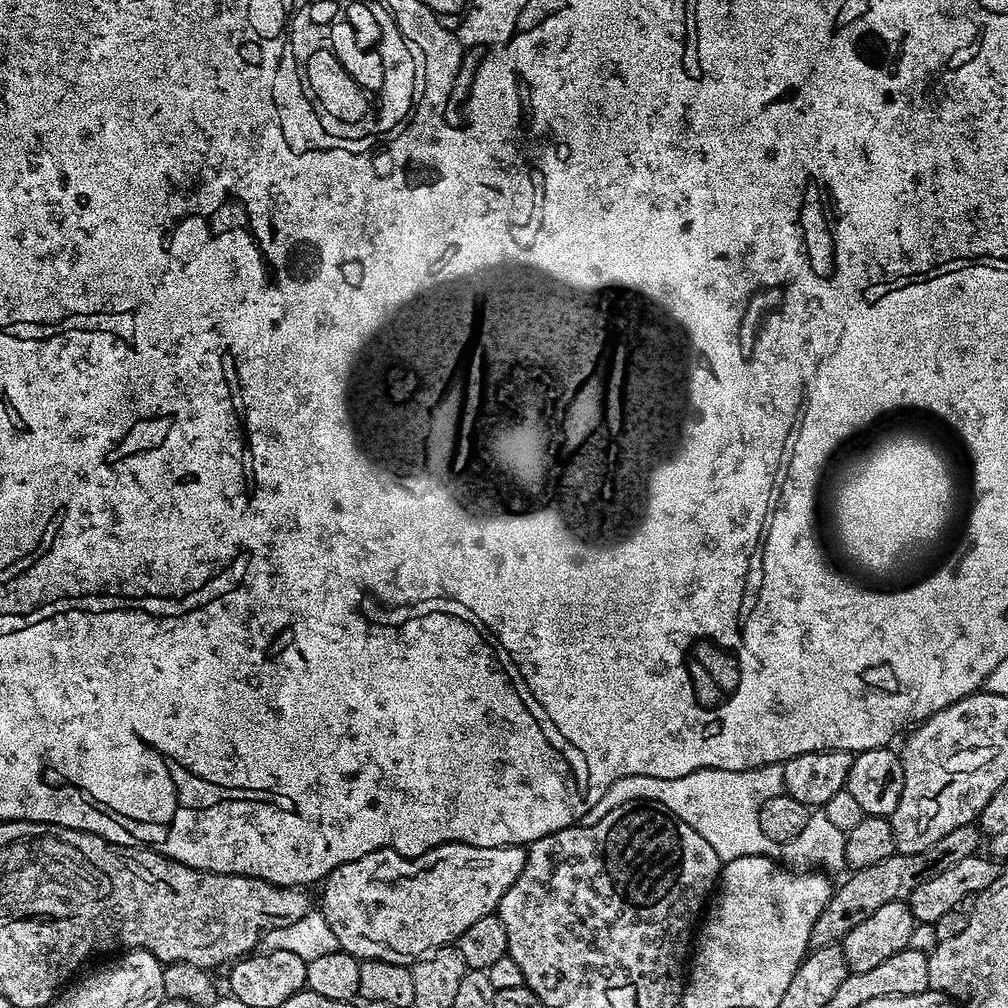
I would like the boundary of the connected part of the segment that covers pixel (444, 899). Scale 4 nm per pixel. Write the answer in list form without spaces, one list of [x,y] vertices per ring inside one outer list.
[[[440,844],[421,856],[403,856],[393,848],[380,848],[354,862],[338,866],[322,881],[322,911],[341,949],[360,960],[381,960],[408,964],[435,948],[451,945],[462,930],[478,918],[493,915],[500,899],[514,886],[526,866],[527,851],[519,844],[505,848],[479,848],[469,844]]]

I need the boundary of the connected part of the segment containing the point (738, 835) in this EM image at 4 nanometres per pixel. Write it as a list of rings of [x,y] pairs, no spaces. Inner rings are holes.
[[[763,764],[760,768],[751,768],[745,772],[703,768],[682,778],[631,776],[618,778],[618,782],[614,782],[610,790],[606,790],[606,794],[602,794],[602,798],[598,798],[598,802],[594,802],[590,810],[586,810],[583,823],[598,822],[606,818],[606,814],[610,814],[614,806],[622,806],[631,800],[651,800],[654,804],[670,809],[675,816],[682,818],[682,822],[686,822],[686,826],[698,830],[698,834],[702,834],[702,838],[710,842],[714,854],[718,854],[722,862],[747,856],[770,856],[777,862],[792,862],[788,860],[796,856],[797,862],[804,864],[800,866],[825,864],[828,868],[843,869],[844,849],[839,843],[828,844],[825,848],[807,848],[804,842],[800,842],[793,847],[791,843],[779,844],[762,834],[762,826],[758,826],[758,810],[762,810],[762,802],[783,795],[783,764]]]

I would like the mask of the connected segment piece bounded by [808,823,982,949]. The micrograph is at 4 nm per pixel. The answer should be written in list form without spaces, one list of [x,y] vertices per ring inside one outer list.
[[[975,823],[966,826],[958,826],[958,830],[950,830],[950,834],[938,838],[934,846],[926,846],[926,850],[918,850],[918,854],[906,854],[885,858],[883,862],[878,862],[874,866],[855,869],[845,878],[841,884],[835,885],[832,897],[826,902],[826,906],[818,918],[814,921],[814,930],[810,930],[809,949],[840,944],[858,922],[866,922],[874,910],[879,910],[881,906],[886,906],[886,902],[907,901],[908,895],[926,878],[934,878],[934,874],[942,874],[942,870],[950,870],[950,866],[955,866],[957,862],[962,862],[962,858],[970,858],[977,855],[982,833]]]

